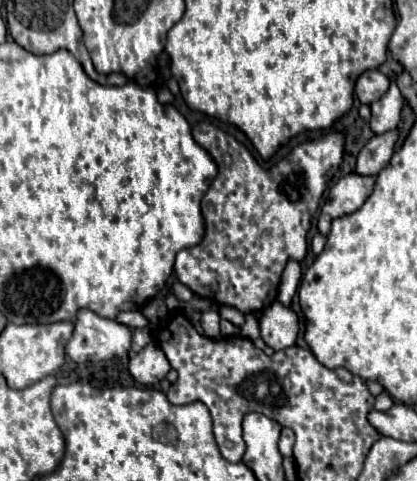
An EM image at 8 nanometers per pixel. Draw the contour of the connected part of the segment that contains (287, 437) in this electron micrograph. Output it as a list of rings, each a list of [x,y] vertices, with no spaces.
[[[284,427],[284,429],[282,429],[282,435],[280,435],[280,453],[282,453],[284,457],[292,457],[292,447],[294,447],[294,441],[296,441],[294,431]]]

